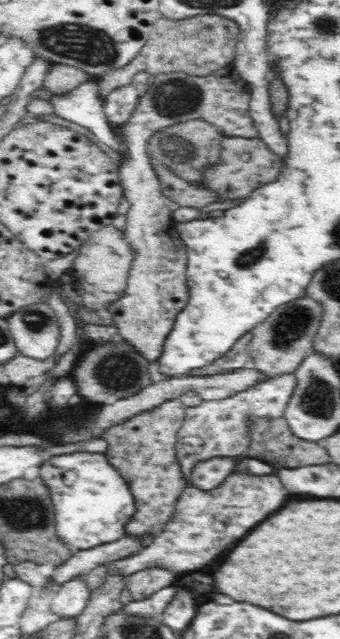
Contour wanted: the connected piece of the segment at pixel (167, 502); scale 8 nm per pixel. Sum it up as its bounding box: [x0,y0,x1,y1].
[103,399,186,535]

